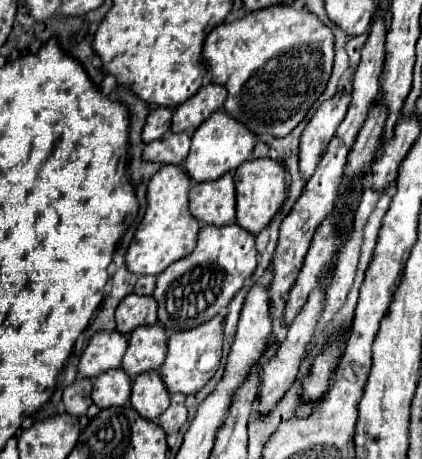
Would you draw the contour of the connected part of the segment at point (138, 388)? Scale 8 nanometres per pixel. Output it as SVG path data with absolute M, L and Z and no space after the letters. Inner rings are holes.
M158 372L138 374L132 382L132 396L130 396L132 408L146 420L156 422L160 414L168 408L170 394L160 378Z

